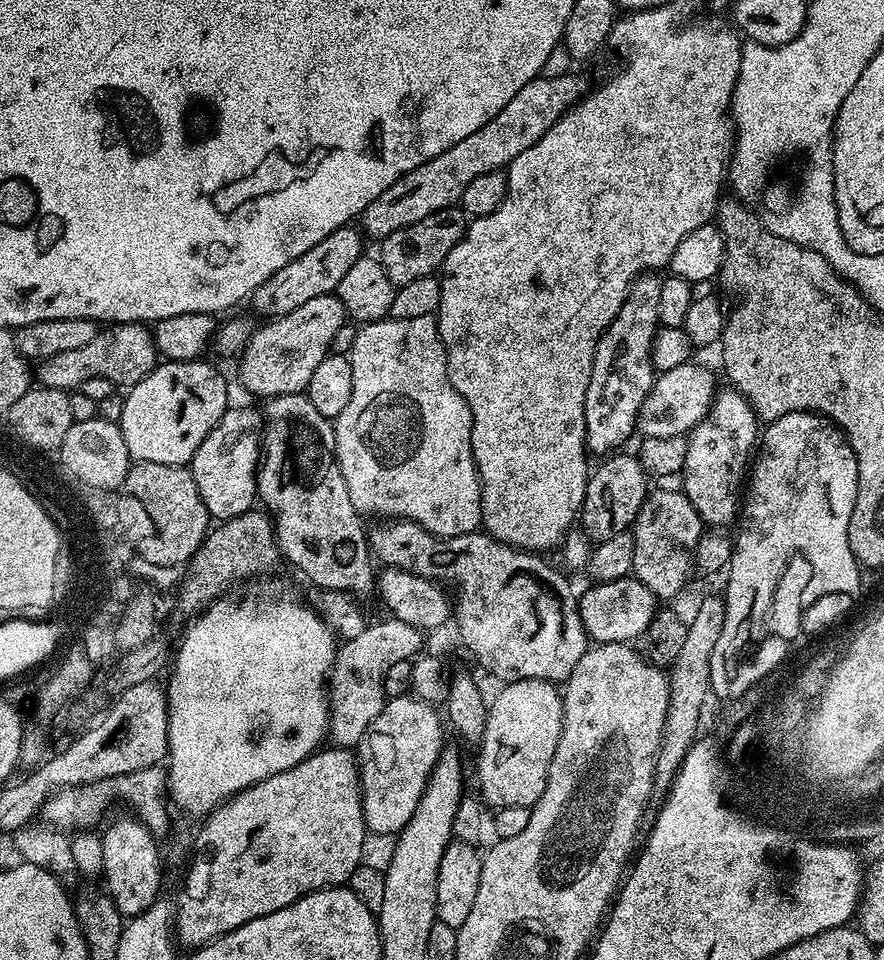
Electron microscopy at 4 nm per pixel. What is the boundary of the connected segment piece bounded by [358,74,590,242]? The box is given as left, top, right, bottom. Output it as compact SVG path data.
M569 74L558 78L546 78L539 75L535 80L526 82L506 106L482 130L474 130L474 134L462 138L450 150L442 150L438 158L430 158L430 162L422 162L414 170L410 170L390 190L382 190L370 206L358 217L359 227L365 237L373 236L376 242L394 234L394 230L402 230L402 226L414 226L414 222L422 222L422 218L430 218L443 208L451 208L459 201L460 195L478 178L478 174L490 174L507 169L509 164L522 154L522 150L530 150L534 142L538 142L554 126L554 122L567 114L568 109L579 104L590 91L590 83L584 76Z

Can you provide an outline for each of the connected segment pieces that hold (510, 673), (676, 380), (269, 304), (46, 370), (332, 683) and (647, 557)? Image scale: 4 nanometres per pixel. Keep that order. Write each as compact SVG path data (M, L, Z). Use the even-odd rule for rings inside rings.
M384 518L376 525L367 529L368 546L377 561L381 560L381 565L389 568L401 568L415 576L421 576L427 580L435 580L448 584L460 584L460 601L454 604L454 619L458 626L461 645L472 651L472 656L488 672L493 672L500 679L500 682L511 682L513 680L551 680L553 682L563 682L568 679L568 675L578 666L578 662L584 657L584 653L590 647L588 632L582 626L580 617L580 605L578 603L577 593L572 593L572 584L556 568L551 568L544 561L545 557L540 554L533 554L523 550L517 550L508 547L507 544L501 544L500 541L488 535L483 530L458 534L457 536L436 536L428 532L421 524L416 524L413 520L397 520L395 518Z
M697 362L674 366L674 370L659 373L653 379L648 397L638 413L638 432L641 437L670 438L683 436L692 431L707 414L712 398L718 391L716 380Z
M345 226L334 230L318 246L306 250L294 262L286 262L282 270L270 274L262 286L258 286L250 297L250 305L260 318L275 318L290 314L290 310L298 310L298 306L303 306L305 302L310 302L310 298L322 298L331 296L337 291L340 281L349 273L350 266L358 262L365 255L365 237L361 229L356 226Z
M143 323L112 324L101 327L87 346L39 361L34 368L34 380L41 388L65 390L78 390L86 378L110 378L114 386L131 386L149 376L157 363L156 344L151 331Z
M395 618L369 623L358 638L343 641L336 649L332 670L326 681L328 697L328 734L337 747L359 745L365 730L385 706L384 679L394 662L412 660L421 651L422 632Z
M652 490L645 496L630 531L634 540L631 575L641 580L658 598L678 595L688 580L688 571L693 571L696 543L706 531L698 510L694 510L683 491Z

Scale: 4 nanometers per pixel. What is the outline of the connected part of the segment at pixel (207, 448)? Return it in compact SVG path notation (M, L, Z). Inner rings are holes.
M229 407L214 426L214 430L210 430L210 434L206 434L202 446L198 446L198 450L194 454L190 471L198 486L198 494L202 494L202 502L206 502L206 510L213 521L229 520L243 512L253 511L254 505L257 503L256 473L258 461L262 455L262 420L258 412L257 416L252 408Z

